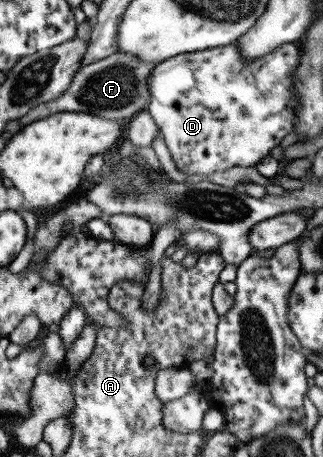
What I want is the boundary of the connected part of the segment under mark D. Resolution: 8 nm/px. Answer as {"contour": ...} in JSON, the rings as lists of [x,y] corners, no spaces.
{"contour":[[[237,40],[232,43],[225,44],[220,47],[206,48],[200,51],[193,51],[175,55],[173,58],[165,59],[157,63],[153,67],[153,71],[148,77],[148,105],[145,110],[152,116],[154,123],[157,124],[157,129],[164,140],[165,146],[169,151],[171,160],[174,162],[174,167],[179,169],[182,173],[190,173],[196,175],[210,175],[211,173],[222,173],[231,167],[254,167],[255,165],[270,153],[286,137],[288,133],[292,132],[295,126],[295,107],[297,107],[297,93],[292,87],[292,74],[297,69],[299,64],[299,52],[295,43],[290,42],[287,44],[279,45],[274,48],[274,51],[268,52],[259,58],[254,58],[249,62],[241,60],[241,53],[237,46]]]}

